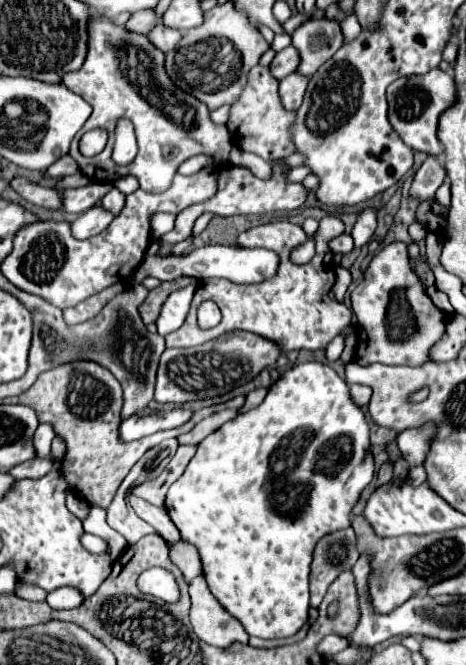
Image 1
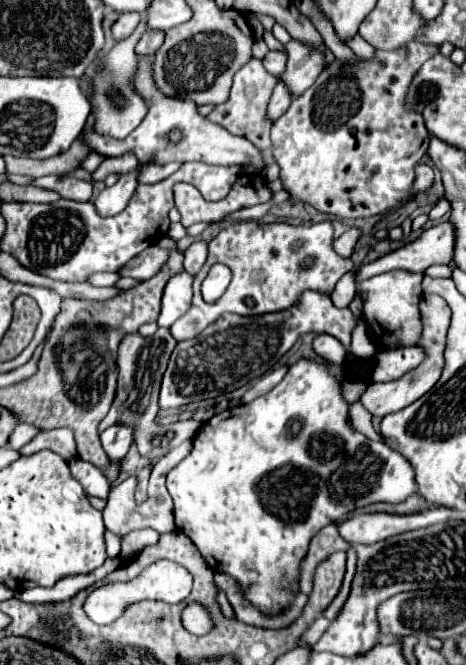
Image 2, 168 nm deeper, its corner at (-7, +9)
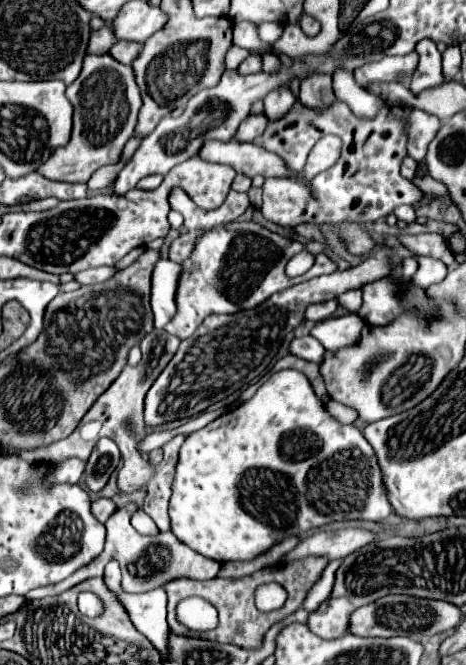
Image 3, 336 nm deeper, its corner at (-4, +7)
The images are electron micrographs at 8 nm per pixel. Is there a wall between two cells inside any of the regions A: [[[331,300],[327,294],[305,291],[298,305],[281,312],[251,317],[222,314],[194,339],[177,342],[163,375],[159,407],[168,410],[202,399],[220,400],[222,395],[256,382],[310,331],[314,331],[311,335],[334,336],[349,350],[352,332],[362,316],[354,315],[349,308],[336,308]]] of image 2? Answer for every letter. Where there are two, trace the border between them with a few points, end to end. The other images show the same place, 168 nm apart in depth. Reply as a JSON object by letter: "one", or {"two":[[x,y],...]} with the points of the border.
{"A":"one"}

